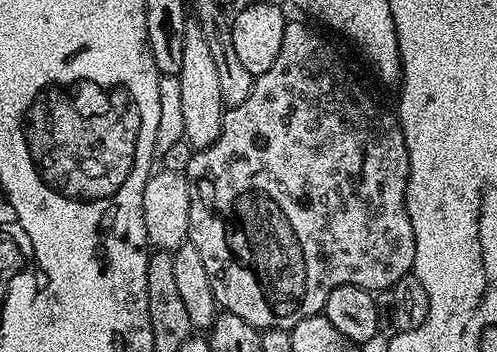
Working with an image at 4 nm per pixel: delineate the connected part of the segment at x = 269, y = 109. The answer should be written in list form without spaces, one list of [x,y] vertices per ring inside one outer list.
[[[293,19],[286,20],[285,38],[279,51],[279,59],[275,59],[271,71],[262,73],[254,80],[253,90],[246,101],[226,108],[219,139],[215,139],[213,145],[194,152],[187,174],[191,191],[188,244],[199,250],[199,256],[207,266],[211,291],[215,291],[218,306],[226,313],[239,315],[239,319],[247,319],[247,323],[251,323],[251,327],[259,331],[292,331],[303,319],[318,316],[324,310],[327,295],[331,295],[335,287],[357,285],[360,289],[370,291],[392,290],[393,285],[403,279],[403,275],[413,272],[415,263],[415,231],[411,227],[405,202],[409,182],[409,156],[398,118],[390,110],[389,114],[373,102],[372,95],[349,74],[336,47],[327,38],[320,37],[312,29],[312,24],[309,25]]]

